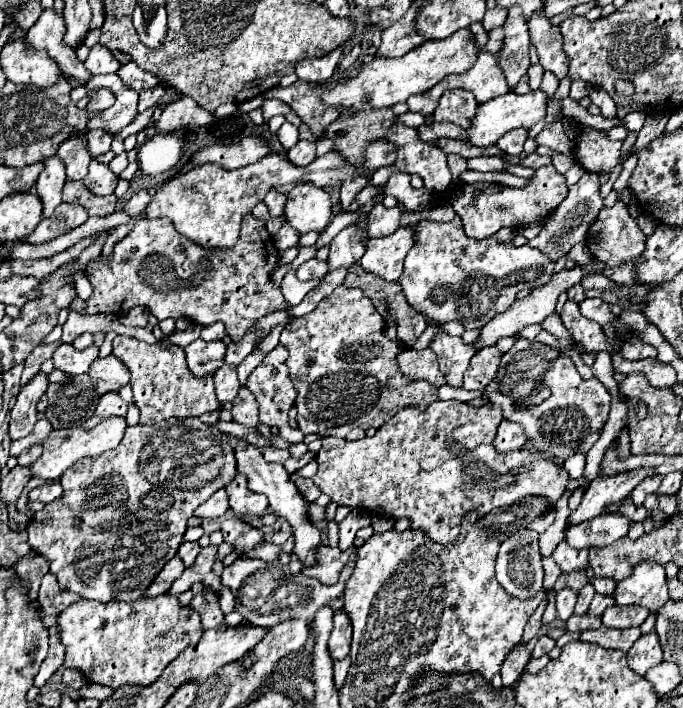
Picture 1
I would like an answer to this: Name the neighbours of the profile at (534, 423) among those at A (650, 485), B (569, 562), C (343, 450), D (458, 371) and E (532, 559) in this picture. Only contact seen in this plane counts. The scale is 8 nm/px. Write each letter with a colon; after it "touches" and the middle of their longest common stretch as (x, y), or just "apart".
A: apart
B: apart
C: touches (548, 458)
D: apart
E: apart

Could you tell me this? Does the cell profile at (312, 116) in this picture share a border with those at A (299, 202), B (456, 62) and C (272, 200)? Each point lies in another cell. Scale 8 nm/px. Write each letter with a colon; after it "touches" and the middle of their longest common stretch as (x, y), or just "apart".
A: apart
B: touches (324, 103)
C: apart

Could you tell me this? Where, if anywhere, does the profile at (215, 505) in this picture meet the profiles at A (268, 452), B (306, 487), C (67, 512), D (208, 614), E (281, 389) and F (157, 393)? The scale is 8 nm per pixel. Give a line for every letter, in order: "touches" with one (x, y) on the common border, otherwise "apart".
A: apart
B: apart
C: touches (207, 499)
D: apart
E: apart
F: apart

